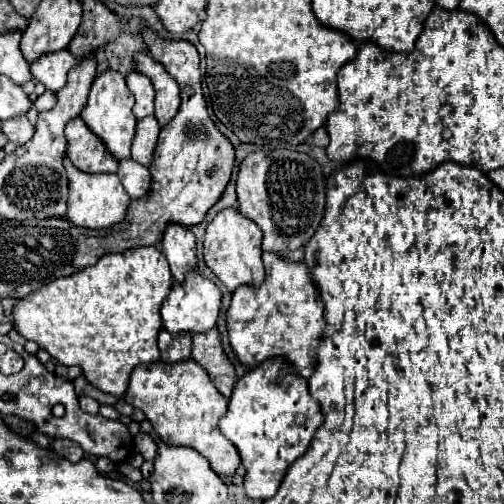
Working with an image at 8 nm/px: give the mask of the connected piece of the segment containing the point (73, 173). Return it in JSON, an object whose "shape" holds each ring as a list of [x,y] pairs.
{"shape":[[[65,160],[65,168],[69,172],[69,208],[67,208],[69,222],[85,228],[109,228],[125,220],[131,198],[125,192],[117,174],[87,174],[73,168],[69,160]]]}

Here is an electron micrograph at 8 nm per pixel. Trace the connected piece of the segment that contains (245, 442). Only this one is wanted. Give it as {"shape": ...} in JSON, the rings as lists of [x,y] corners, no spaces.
{"shape":[[[279,356],[241,376],[233,388],[229,410],[219,420],[223,436],[237,446],[247,468],[245,490],[249,498],[271,498],[279,490],[287,468],[307,452],[315,430],[323,422],[321,406],[309,394],[307,380],[285,372],[287,368],[289,364]]]}

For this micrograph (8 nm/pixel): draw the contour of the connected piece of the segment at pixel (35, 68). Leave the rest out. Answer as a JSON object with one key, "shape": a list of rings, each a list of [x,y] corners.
{"shape":[[[65,48],[65,50],[53,52],[53,54],[41,56],[41,60],[37,60],[37,64],[31,64],[31,74],[35,76],[37,82],[43,82],[45,88],[57,92],[67,84],[69,70],[77,68],[79,64],[81,64],[81,58],[73,56]]]}

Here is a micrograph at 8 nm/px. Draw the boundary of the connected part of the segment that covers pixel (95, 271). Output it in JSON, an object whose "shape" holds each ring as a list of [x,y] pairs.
{"shape":[[[155,246],[131,248],[121,254],[107,254],[95,266],[89,266],[73,276],[57,278],[37,292],[17,300],[13,308],[13,320],[27,340],[45,348],[53,358],[57,358],[65,366],[79,366],[83,376],[99,388],[101,392],[123,396],[129,388],[129,376],[135,366],[157,362],[161,352],[157,348],[157,334],[163,328],[163,320],[159,308],[169,296],[169,288],[173,286],[173,276],[163,252]]]}

